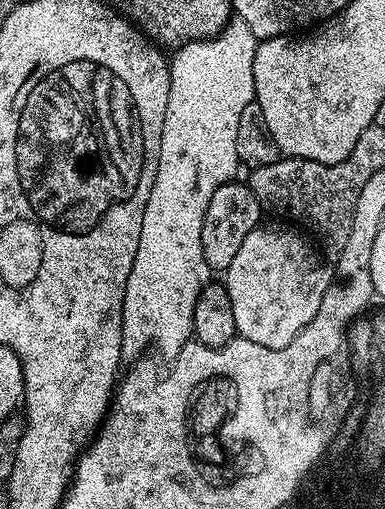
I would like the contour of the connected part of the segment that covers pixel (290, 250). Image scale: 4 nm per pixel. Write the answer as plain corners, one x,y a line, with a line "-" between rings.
257,225
246,236
246,241
242,241
234,261
230,261
227,271
223,272
222,282
230,293
237,336
254,341
254,345
266,345
266,349
282,349
282,345
290,345
290,341
294,341
294,337
298,337
298,333
306,329
310,321
314,321
314,313
318,313
322,297
326,297
326,293
334,286
334,278
325,256
303,234
295,230
275,231
272,227
264,226

